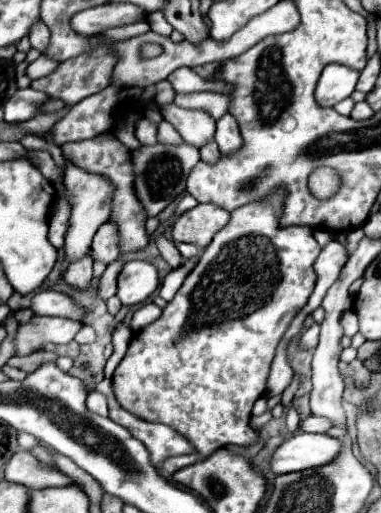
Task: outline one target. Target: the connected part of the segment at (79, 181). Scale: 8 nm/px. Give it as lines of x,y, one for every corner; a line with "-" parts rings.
65,157
65,177
63,183
67,187
67,197
71,203
71,219
69,219
69,231
65,235
65,251
67,251
67,263
71,263
71,259
79,259
83,255
89,253
91,249
91,241
95,231
99,229
101,223
105,223
111,215
111,207
113,207
113,195
115,195
115,185
111,183
111,179
105,179
103,175
97,173
89,173
81,167
77,167
71,159

